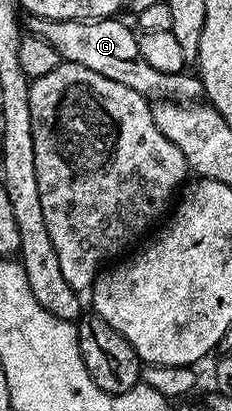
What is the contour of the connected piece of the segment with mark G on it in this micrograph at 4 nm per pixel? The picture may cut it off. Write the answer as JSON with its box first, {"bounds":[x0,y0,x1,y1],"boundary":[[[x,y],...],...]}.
{"bounds":[29,17,203,104],"boundary":[[[31,17],[29,33],[35,38],[48,40],[52,48],[56,48],[59,59],[72,64],[80,64],[84,68],[92,68],[92,72],[100,72],[100,76],[108,76],[108,80],[116,80],[137,94],[150,100],[169,100],[194,104],[203,97],[202,81],[190,72],[181,74],[165,74],[156,72],[144,56],[140,56],[138,34],[129,30],[117,17],[96,18],[87,20],[52,20],[51,18]]]}

